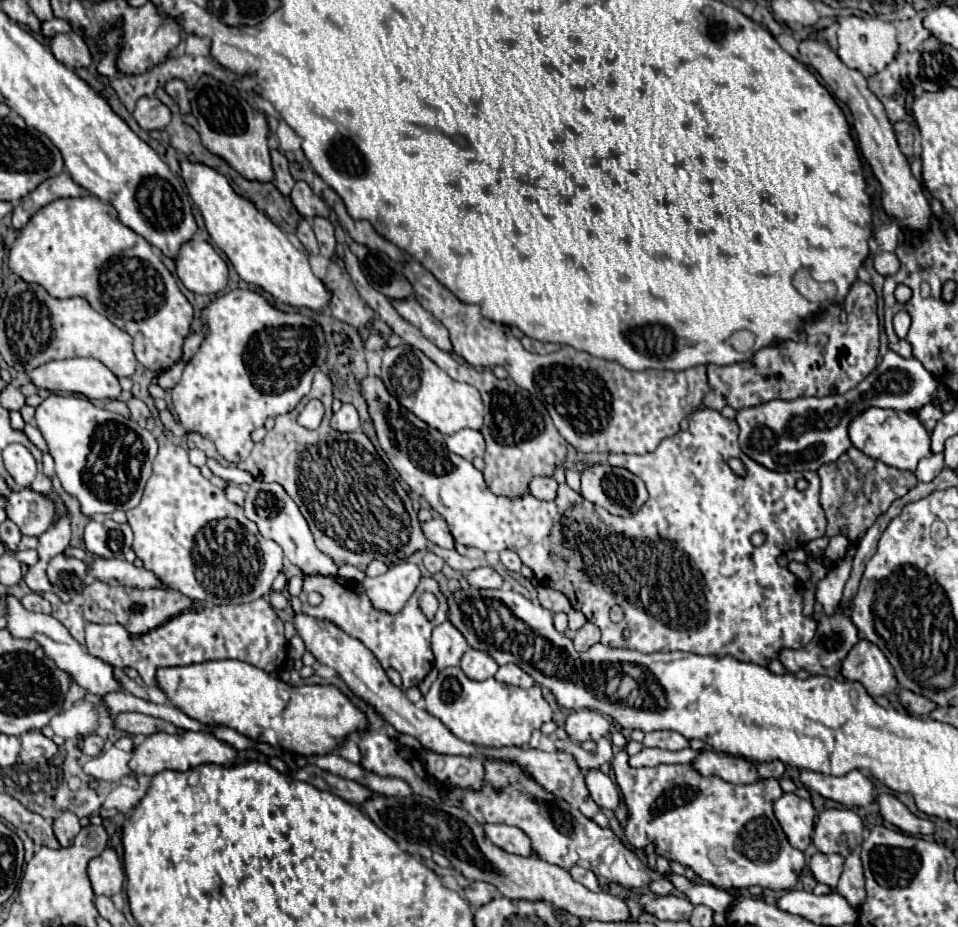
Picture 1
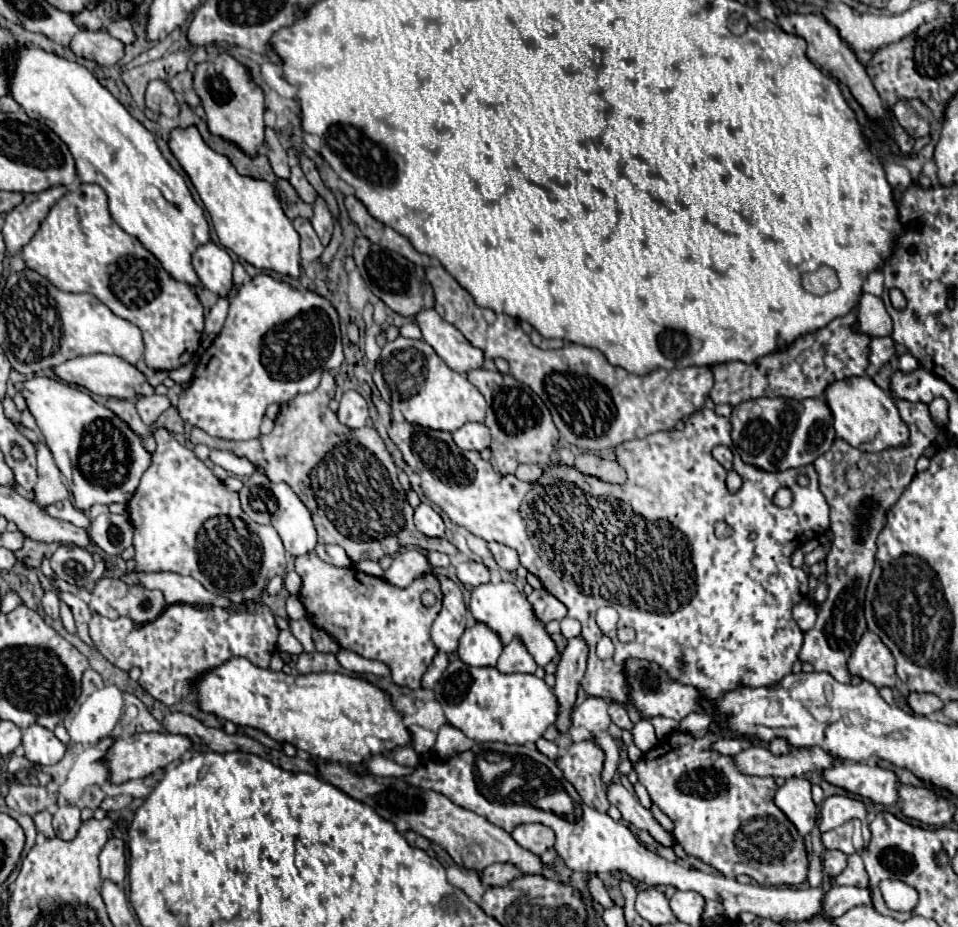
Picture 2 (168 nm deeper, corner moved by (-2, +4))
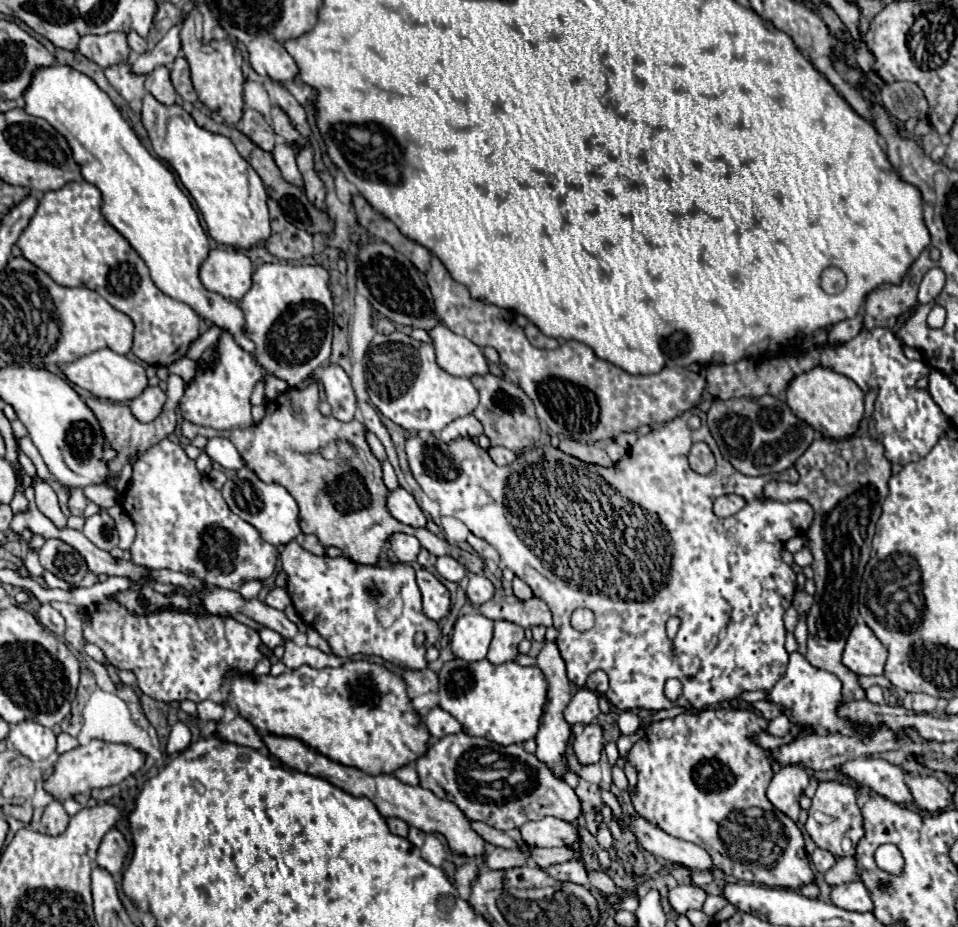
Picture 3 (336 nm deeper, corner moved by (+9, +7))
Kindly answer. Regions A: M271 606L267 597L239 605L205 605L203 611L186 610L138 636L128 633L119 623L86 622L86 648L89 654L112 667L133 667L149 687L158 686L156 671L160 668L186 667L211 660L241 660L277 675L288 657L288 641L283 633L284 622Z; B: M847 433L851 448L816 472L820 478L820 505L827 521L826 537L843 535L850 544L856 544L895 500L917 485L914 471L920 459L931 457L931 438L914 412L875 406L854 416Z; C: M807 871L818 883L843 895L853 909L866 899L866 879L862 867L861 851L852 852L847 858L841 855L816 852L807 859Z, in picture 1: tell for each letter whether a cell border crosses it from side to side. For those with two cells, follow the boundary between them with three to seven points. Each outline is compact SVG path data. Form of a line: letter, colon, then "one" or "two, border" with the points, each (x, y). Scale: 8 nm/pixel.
A: one
B: two, border (851, 446), (855, 446), (864, 454), (891, 466), (913, 472)
C: two, border (844, 858), (840, 874), (834, 889)

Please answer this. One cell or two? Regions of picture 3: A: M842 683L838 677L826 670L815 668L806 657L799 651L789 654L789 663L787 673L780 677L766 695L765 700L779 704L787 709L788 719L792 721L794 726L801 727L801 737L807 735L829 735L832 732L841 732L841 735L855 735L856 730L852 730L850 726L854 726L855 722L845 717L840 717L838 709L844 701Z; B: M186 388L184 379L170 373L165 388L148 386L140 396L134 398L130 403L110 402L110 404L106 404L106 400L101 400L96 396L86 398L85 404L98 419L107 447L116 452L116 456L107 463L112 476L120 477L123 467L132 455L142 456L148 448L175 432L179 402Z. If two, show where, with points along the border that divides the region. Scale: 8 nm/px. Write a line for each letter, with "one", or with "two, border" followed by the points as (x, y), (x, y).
A: one
B: two, border (165, 387), (166, 399), (162, 409), (150, 421), (139, 421), (129, 410), (128, 403)

